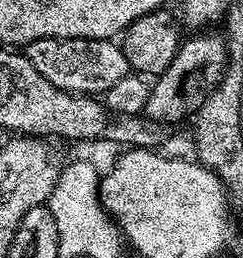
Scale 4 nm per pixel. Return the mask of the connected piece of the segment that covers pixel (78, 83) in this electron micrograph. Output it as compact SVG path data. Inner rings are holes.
M45 38L32 40L24 47L26 59L56 88L69 94L102 96L112 84L124 80L132 71L121 45L108 38Z

